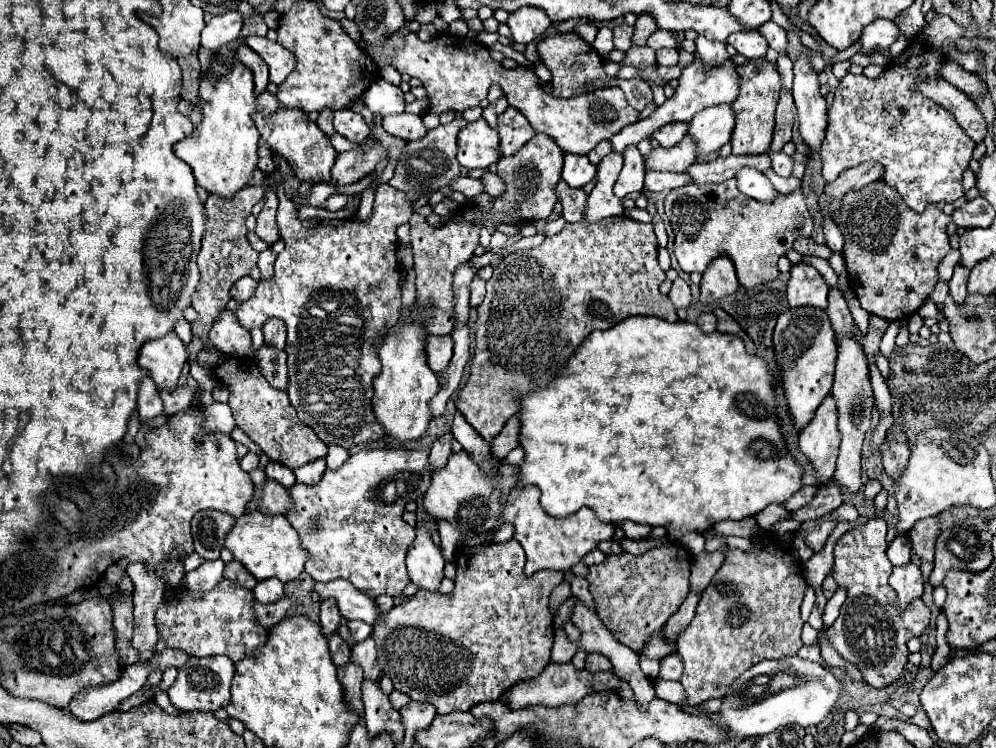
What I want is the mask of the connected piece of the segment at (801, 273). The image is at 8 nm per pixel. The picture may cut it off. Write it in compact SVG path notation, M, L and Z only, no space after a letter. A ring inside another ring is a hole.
M802 262L792 266L788 280L788 302L790 308L800 306L814 306L820 310L828 308L828 286L816 268Z

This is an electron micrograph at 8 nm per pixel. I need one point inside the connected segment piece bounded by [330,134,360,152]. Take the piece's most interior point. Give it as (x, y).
(340, 144)

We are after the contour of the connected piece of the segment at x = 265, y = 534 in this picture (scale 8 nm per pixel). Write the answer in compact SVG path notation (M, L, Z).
M258 510L246 512L240 518L236 518L236 524L226 534L224 546L232 552L234 560L238 560L252 576L256 576L256 580L278 578L284 584L296 580L304 570L304 562L308 558L306 550L300 548L296 530L288 524L288 520L282 514L266 516Z

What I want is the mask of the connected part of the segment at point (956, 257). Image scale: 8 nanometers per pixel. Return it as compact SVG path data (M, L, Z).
M951 249L944 259L940 262L938 267L939 279L948 282L954 272L954 268L960 260L959 250Z

